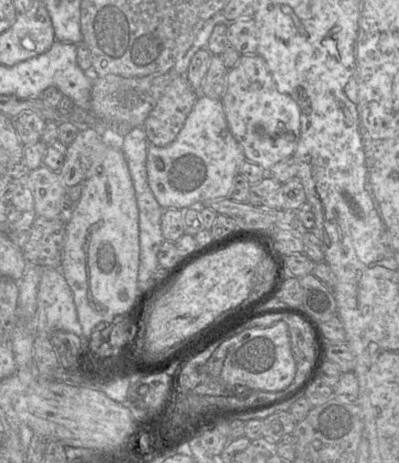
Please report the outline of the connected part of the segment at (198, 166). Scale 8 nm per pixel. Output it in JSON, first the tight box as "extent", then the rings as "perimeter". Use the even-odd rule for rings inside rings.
{"extent":[148,94,245,210],"perimeter":[[[198,94],[176,139],[165,147],[148,145],[148,183],[164,210],[203,207],[205,201],[229,196],[235,176],[240,173],[245,160],[240,144],[230,131],[221,99]]]}

